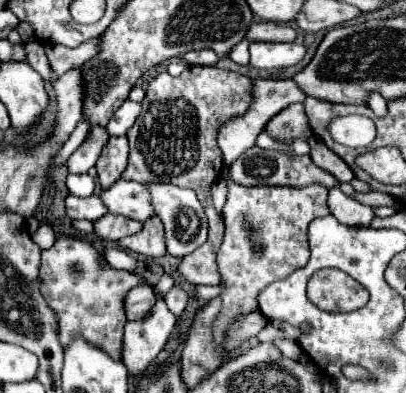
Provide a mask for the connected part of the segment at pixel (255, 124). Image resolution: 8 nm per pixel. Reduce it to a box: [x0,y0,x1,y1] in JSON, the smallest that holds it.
[218,79,306,165]

